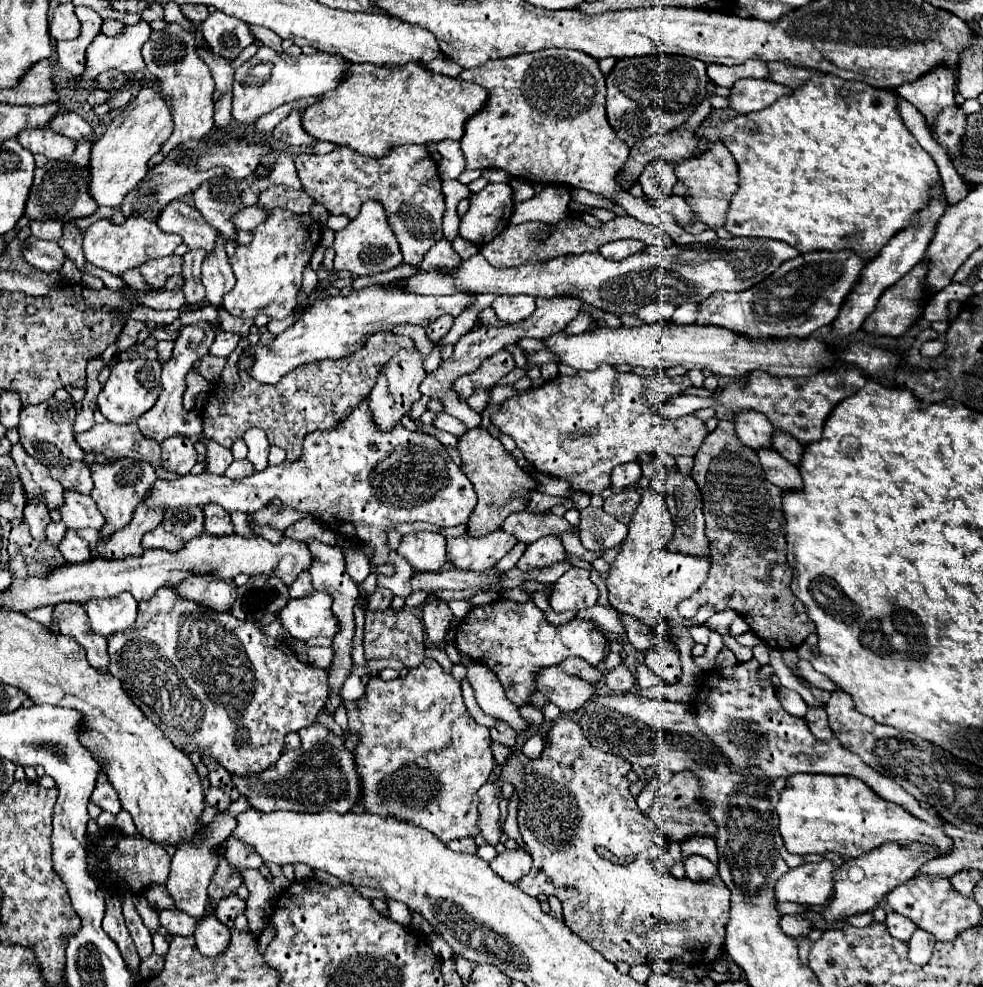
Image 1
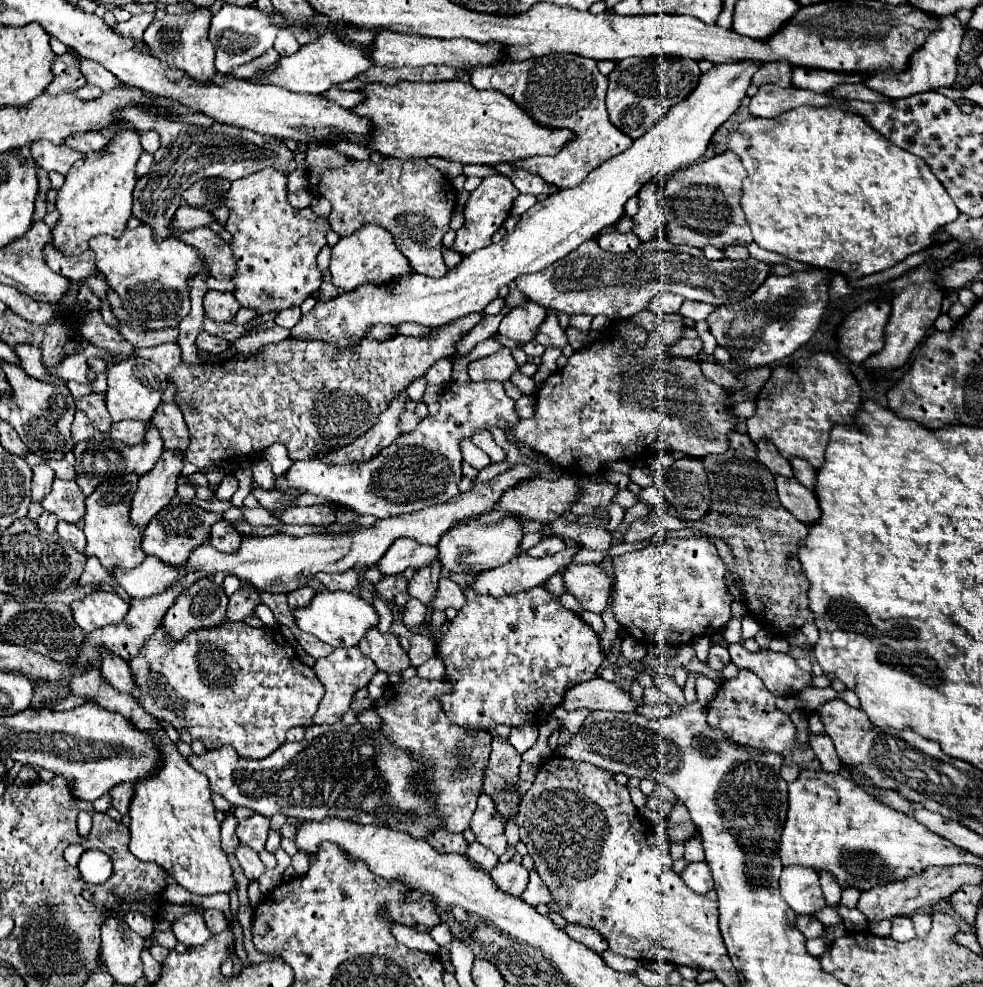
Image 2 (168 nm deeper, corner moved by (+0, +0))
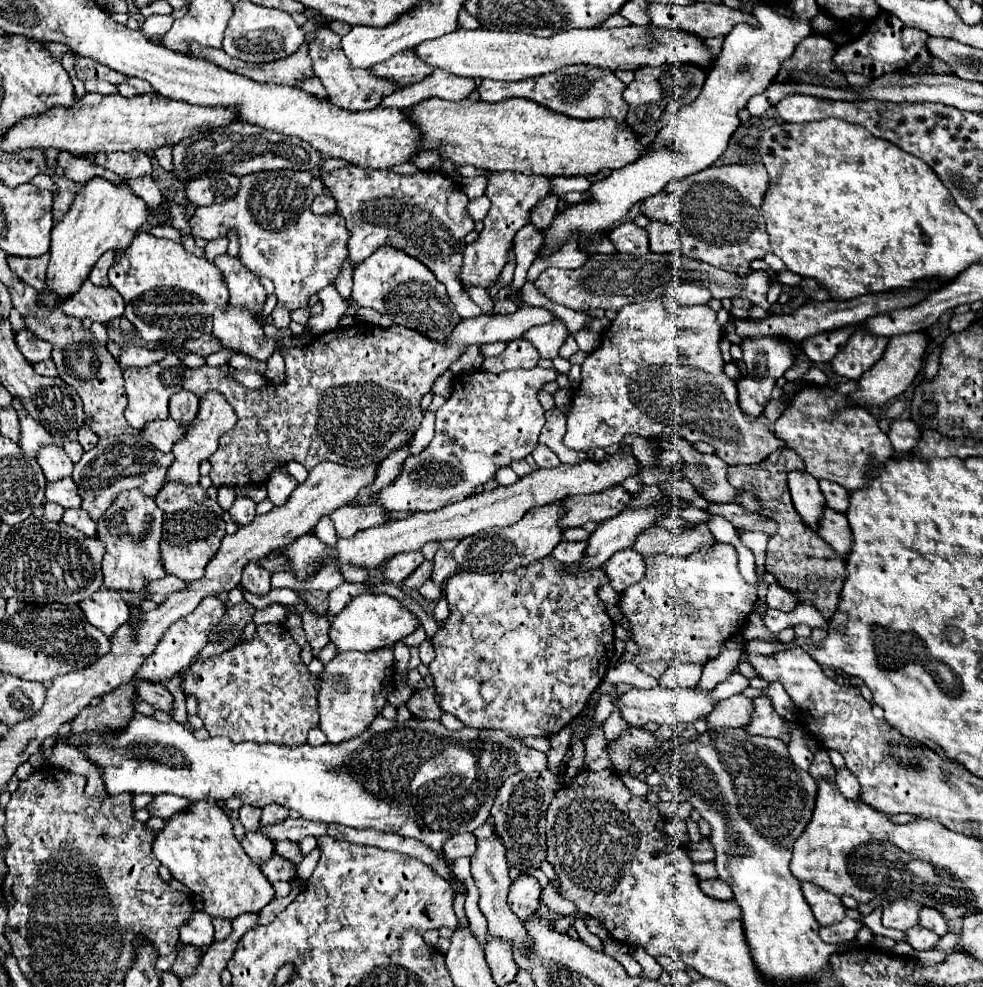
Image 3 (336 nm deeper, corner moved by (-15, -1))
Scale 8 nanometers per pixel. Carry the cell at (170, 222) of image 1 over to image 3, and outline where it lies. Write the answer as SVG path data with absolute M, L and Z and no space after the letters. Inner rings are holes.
M229 254L217 256L215 266L221 270L223 282L229 290L229 304L241 306L249 310L253 316L259 316L267 300L267 292L261 286L259 278L247 272L247 268L243 268L239 258L231 258Z

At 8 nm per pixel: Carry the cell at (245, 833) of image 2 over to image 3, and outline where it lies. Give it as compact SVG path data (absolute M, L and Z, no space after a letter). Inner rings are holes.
M267 804L263 808L263 816L261 816L261 822L263 824L277 824L279 820L285 820L289 816L289 810L281 804Z

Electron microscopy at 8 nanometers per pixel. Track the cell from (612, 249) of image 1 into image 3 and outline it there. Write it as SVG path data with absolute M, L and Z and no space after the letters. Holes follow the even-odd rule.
M623 222L615 230L609 232L609 240L621 254L631 256L643 256L649 252L649 240L647 230L635 226L633 222Z

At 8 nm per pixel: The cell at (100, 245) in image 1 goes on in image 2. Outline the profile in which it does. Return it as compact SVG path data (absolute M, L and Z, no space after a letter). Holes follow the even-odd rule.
M138 225L136 229L126 229L120 239L108 235L92 237L90 249L96 253L96 267L106 275L108 285L120 295L124 309L132 317L144 319L148 331L178 327L178 323L190 313L190 293L186 291L188 277L202 271L196 247L176 237L156 241L150 225Z

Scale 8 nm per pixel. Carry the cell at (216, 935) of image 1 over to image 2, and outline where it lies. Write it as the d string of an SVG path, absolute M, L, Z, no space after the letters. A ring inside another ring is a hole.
M188 913L180 919L176 919L172 925L172 931L174 931L176 939L180 943L184 943L186 947L198 947L212 939L212 933L208 931L204 917L200 913Z

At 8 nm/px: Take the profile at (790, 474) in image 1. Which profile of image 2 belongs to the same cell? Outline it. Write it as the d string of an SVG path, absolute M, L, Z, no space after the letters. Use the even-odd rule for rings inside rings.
M778 475L776 477L776 491L778 491L780 503L784 503L784 507L788 511L792 511L792 515L796 515L798 521L808 525L820 513L814 491L804 487L796 477Z

